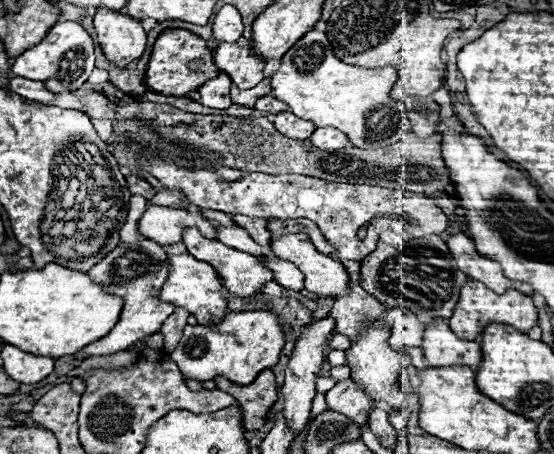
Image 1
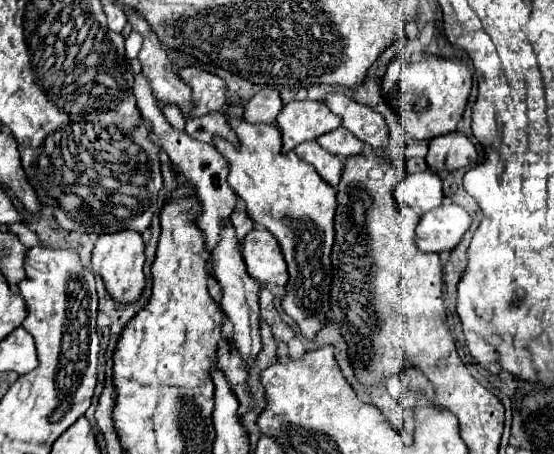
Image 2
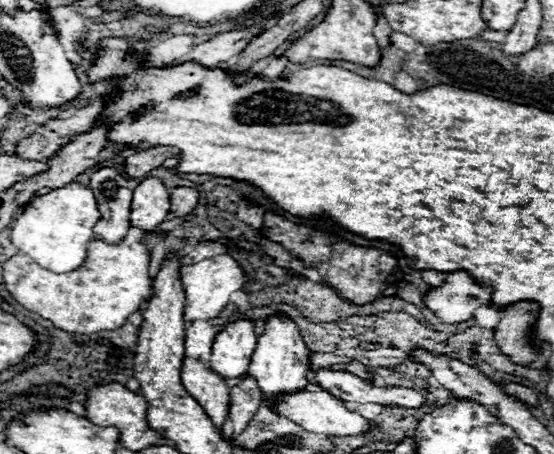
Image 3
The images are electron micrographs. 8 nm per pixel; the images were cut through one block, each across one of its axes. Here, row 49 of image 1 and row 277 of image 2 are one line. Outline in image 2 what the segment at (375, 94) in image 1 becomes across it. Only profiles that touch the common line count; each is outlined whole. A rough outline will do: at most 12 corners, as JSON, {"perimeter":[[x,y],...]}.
{"perimeter":[[224,116],[228,184],[278,240],[282,308],[312,340],[330,310],[336,190],[276,124]]}

